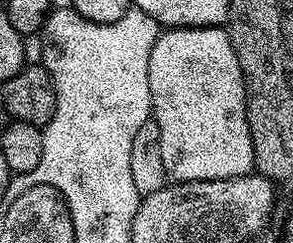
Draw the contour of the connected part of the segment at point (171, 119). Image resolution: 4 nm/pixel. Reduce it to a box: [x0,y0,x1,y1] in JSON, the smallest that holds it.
[148,26,254,182]

